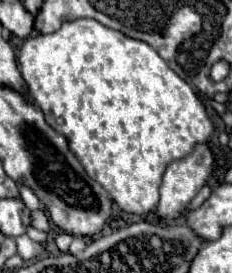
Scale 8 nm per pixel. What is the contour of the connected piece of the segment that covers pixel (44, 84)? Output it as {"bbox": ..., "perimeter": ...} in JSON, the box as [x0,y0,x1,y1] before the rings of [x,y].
{"bbox":[16,18,213,214],"perimeter":[[[77,18],[77,20],[71,20],[71,22],[63,22],[61,28],[53,34],[39,34],[39,36],[31,36],[23,42],[21,50],[16,53],[18,68],[27,84],[27,92],[29,92],[29,98],[43,110],[45,114],[45,120],[47,124],[63,134],[69,142],[69,150],[77,156],[77,160],[81,162],[81,166],[85,168],[85,172],[97,180],[111,196],[111,200],[123,210],[123,212],[129,212],[129,214],[147,214],[151,212],[157,202],[159,202],[159,184],[161,184],[161,176],[165,172],[165,168],[173,162],[173,160],[179,160],[183,156],[187,156],[195,144],[199,142],[207,142],[211,132],[213,132],[213,124],[207,116],[207,110],[205,110],[205,104],[201,102],[201,98],[191,90],[191,86],[181,80],[167,64],[165,60],[157,54],[155,48],[151,48],[147,42],[141,42],[141,40],[135,40],[135,38],[129,38],[113,28],[107,28],[103,24],[99,24],[97,20],[91,20],[91,18]]]}

